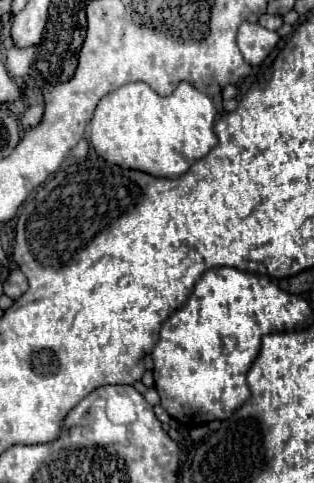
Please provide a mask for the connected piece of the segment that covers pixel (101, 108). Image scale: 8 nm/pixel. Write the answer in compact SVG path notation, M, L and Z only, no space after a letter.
M133 82L111 92L97 104L95 116L89 122L89 138L95 152L111 164L149 172L151 176L181 176L217 144L217 136L213 132L215 114L217 110L213 102L187 82L181 82L173 94L165 98L155 94L145 82Z

